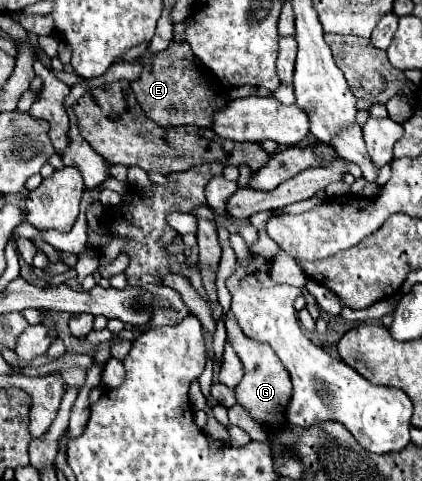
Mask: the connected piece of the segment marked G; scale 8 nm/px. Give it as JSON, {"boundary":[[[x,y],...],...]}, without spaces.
{"boundary":[[[231,311],[225,313],[225,329],[227,329],[227,339],[229,339],[231,347],[235,349],[237,357],[241,359],[243,371],[245,371],[241,383],[235,387],[237,405],[241,405],[257,423],[261,423],[269,435],[271,435],[271,431],[283,429],[287,425],[285,415],[287,415],[287,405],[291,399],[291,377],[289,377],[287,369],[283,367],[283,363],[279,361],[279,357],[267,343],[259,343],[259,341],[253,341],[243,335],[243,331]]]}

